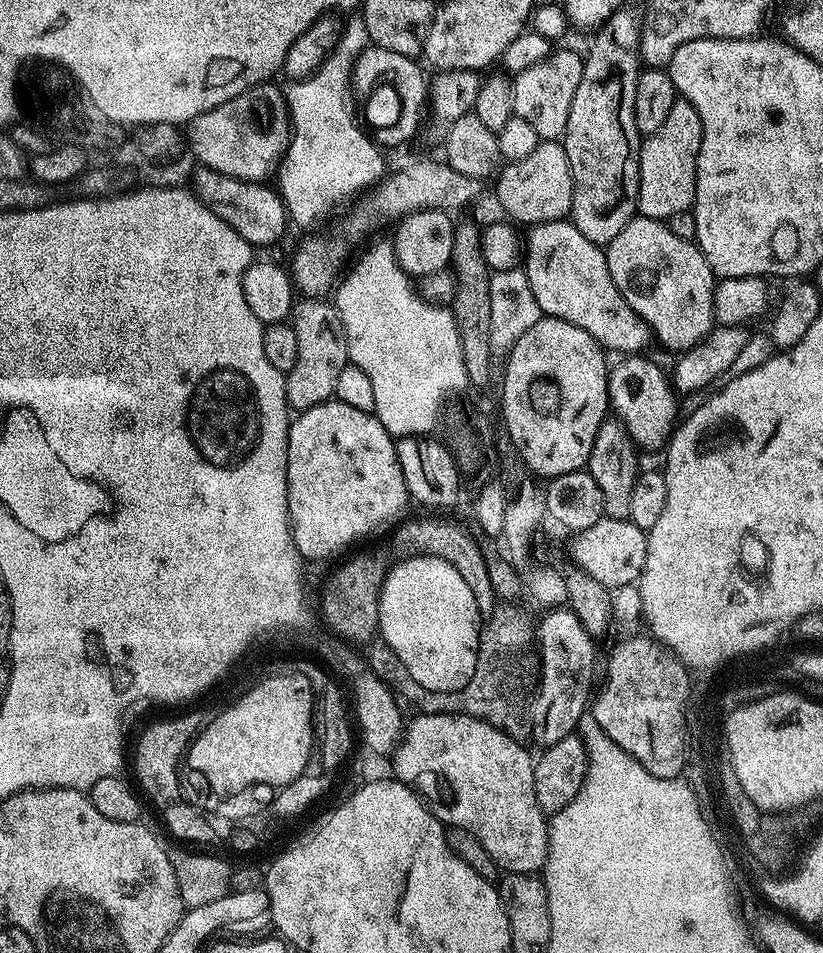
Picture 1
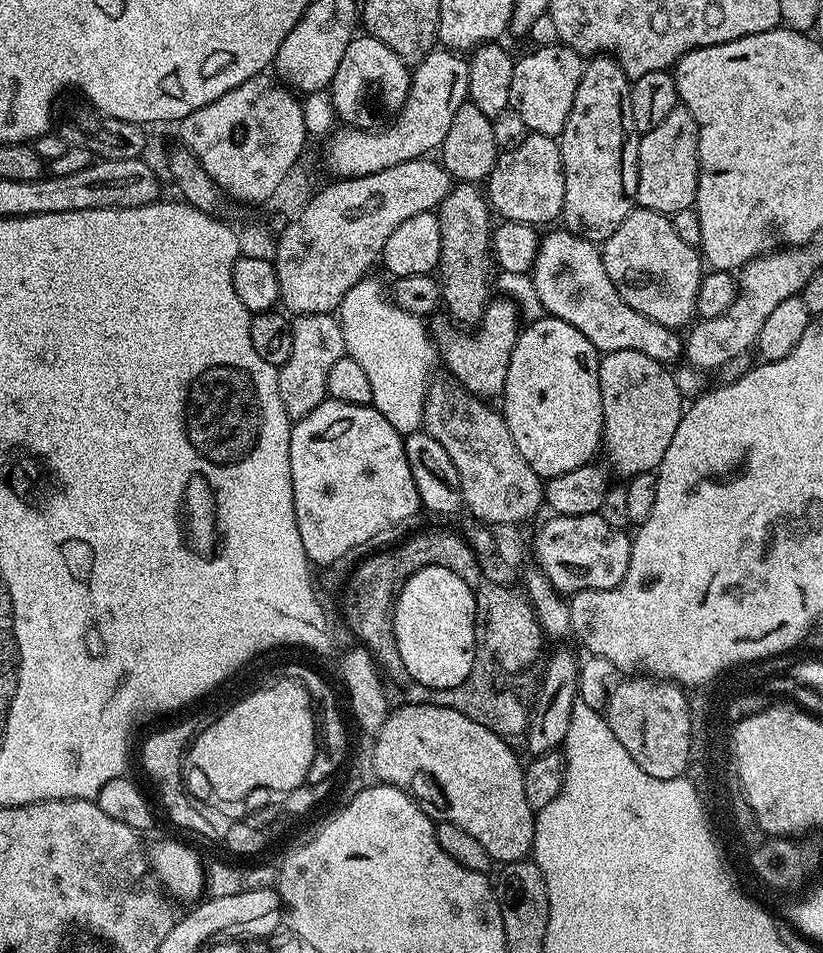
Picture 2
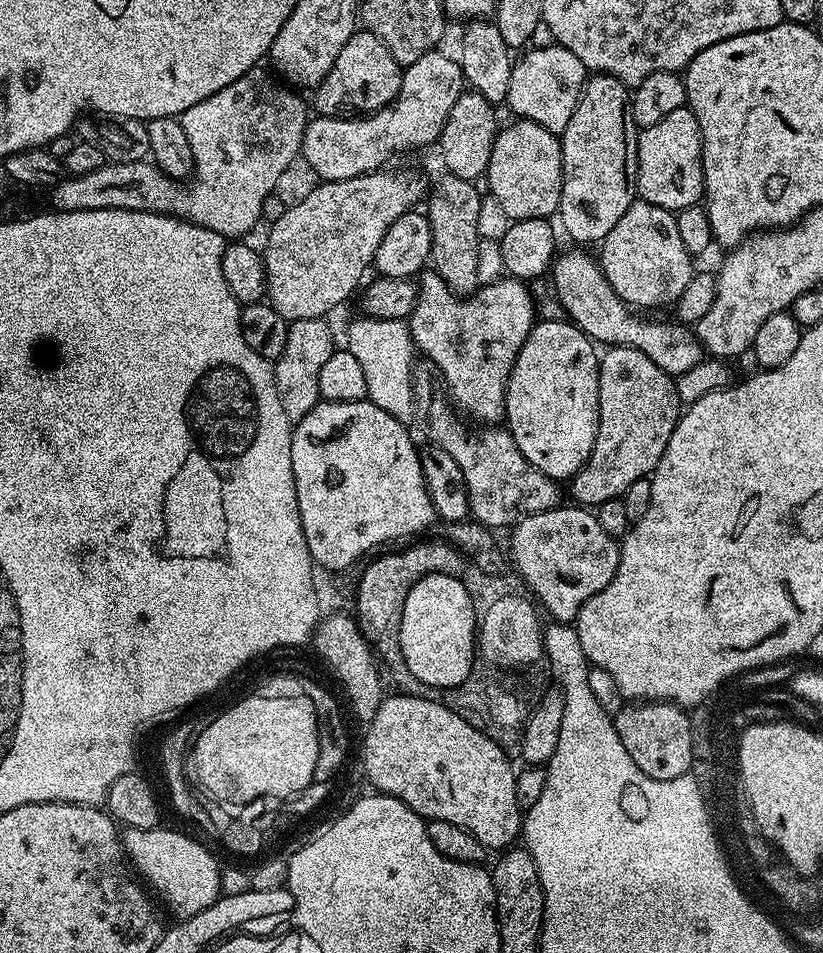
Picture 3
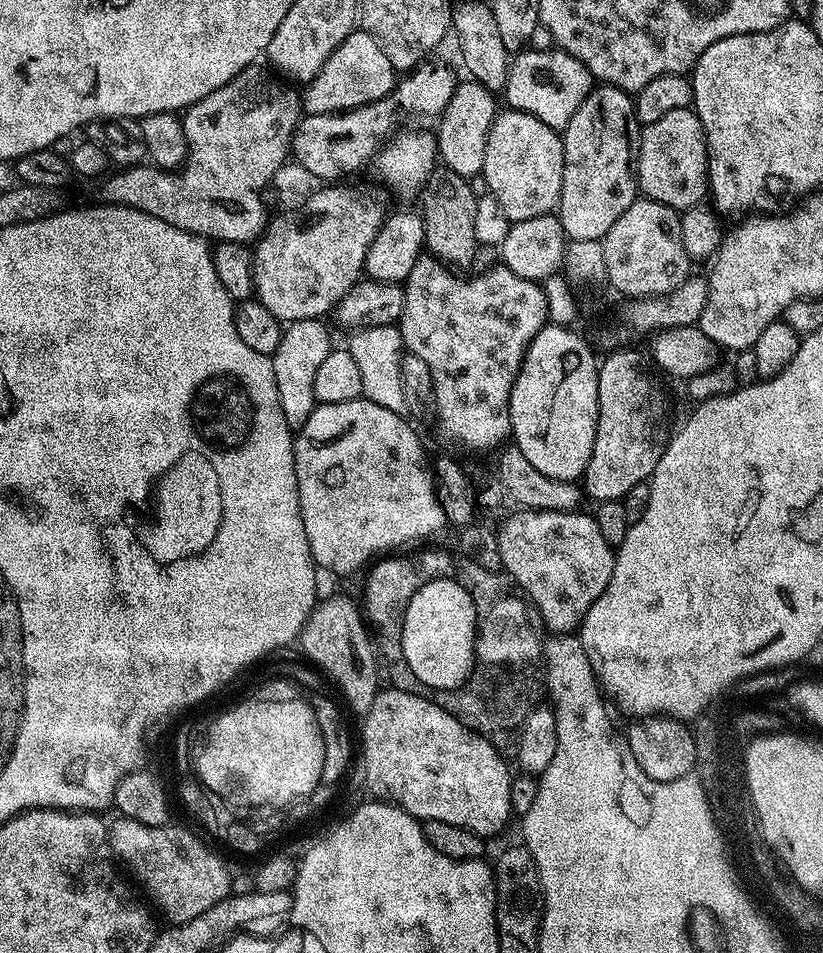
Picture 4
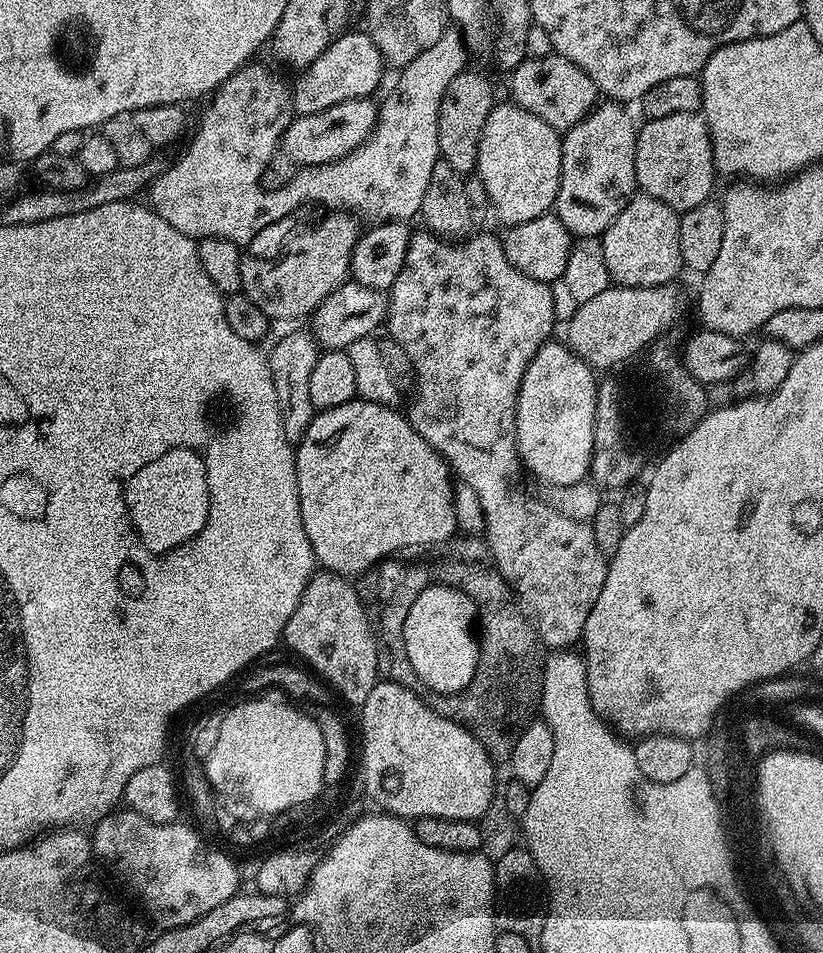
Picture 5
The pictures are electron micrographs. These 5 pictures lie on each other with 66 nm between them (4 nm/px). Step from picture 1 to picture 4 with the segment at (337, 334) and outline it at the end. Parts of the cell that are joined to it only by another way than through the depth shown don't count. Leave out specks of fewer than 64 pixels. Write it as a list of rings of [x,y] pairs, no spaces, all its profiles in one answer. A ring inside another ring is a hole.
[[[323,319],[291,321],[284,328],[282,338],[278,342],[278,350],[270,358],[274,366],[274,382],[278,382],[282,414],[288,427],[293,430],[300,429],[316,408],[314,374],[318,374],[318,366],[322,366],[326,354],[334,347],[334,341],[328,337],[328,328],[324,323]]]

